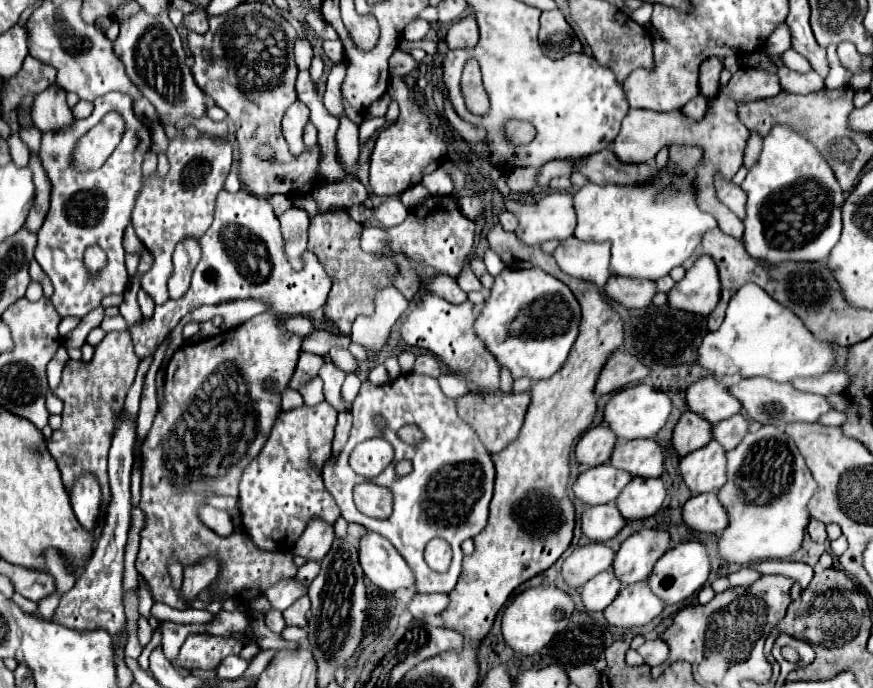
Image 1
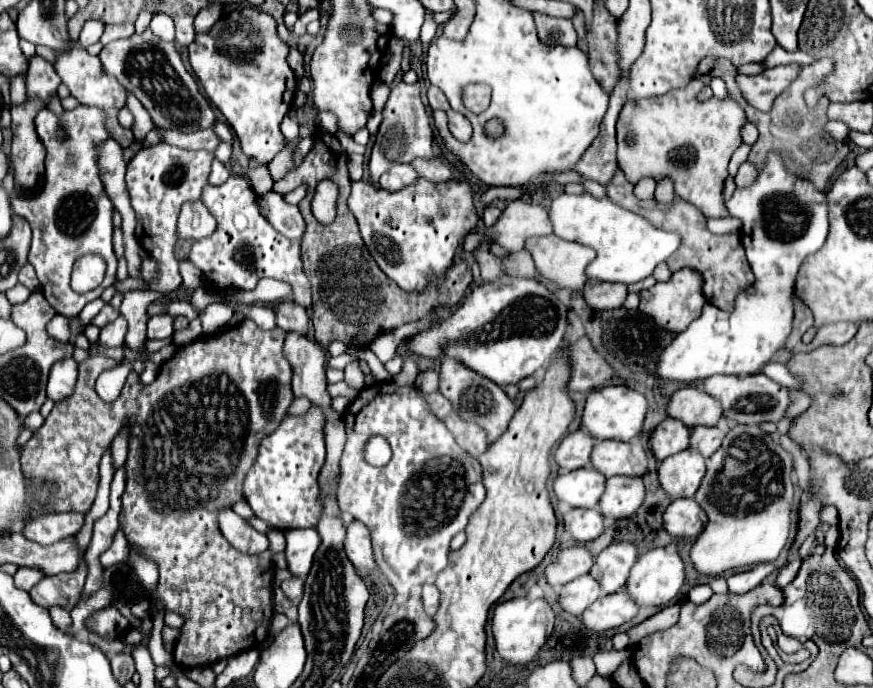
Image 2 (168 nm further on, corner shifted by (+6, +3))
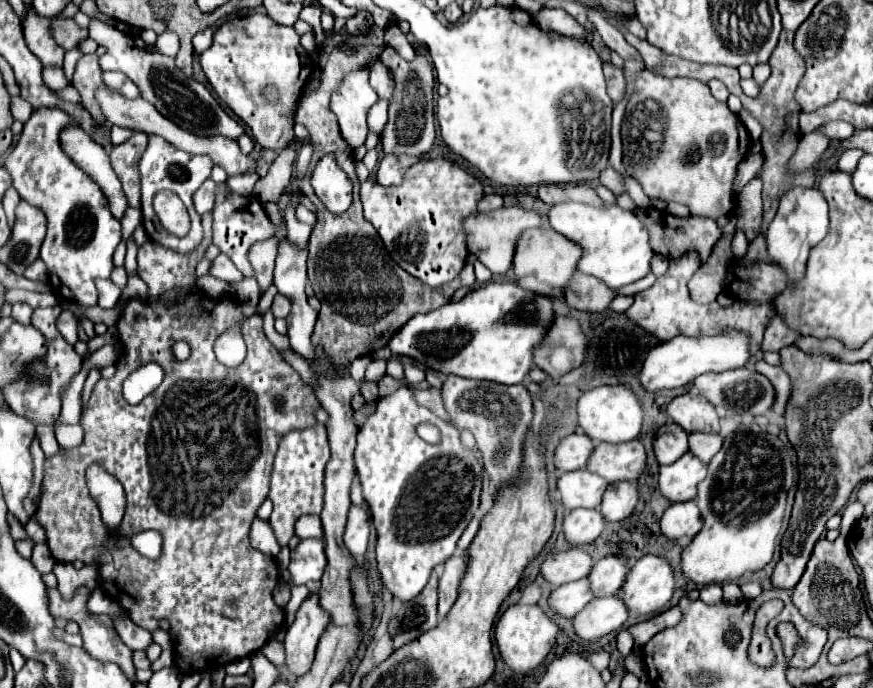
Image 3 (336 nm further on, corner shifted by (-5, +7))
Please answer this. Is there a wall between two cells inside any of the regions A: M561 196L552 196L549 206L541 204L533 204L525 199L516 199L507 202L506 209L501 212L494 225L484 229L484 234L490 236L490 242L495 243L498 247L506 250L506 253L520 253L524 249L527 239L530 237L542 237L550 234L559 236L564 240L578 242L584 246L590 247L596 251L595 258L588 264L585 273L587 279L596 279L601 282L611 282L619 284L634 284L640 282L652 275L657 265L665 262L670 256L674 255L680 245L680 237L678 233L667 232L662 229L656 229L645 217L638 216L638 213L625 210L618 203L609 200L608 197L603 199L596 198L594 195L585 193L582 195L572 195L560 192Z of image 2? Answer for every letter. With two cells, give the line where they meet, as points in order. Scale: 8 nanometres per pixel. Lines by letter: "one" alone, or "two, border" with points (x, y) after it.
A: two, border (548, 206), (549, 222), (553, 233)

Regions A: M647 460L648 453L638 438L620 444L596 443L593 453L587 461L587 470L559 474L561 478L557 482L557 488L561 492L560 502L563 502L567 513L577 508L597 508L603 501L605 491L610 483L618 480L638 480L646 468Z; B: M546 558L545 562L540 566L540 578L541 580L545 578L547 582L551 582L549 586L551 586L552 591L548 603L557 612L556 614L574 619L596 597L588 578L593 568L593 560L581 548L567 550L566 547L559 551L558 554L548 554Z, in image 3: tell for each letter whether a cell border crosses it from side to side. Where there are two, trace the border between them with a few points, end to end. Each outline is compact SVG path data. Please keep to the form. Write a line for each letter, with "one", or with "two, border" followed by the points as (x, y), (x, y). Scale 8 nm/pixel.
A: two, border (587, 470), (601, 475), (610, 482)
B: two, border (587, 577), (574, 579), (552, 588)

